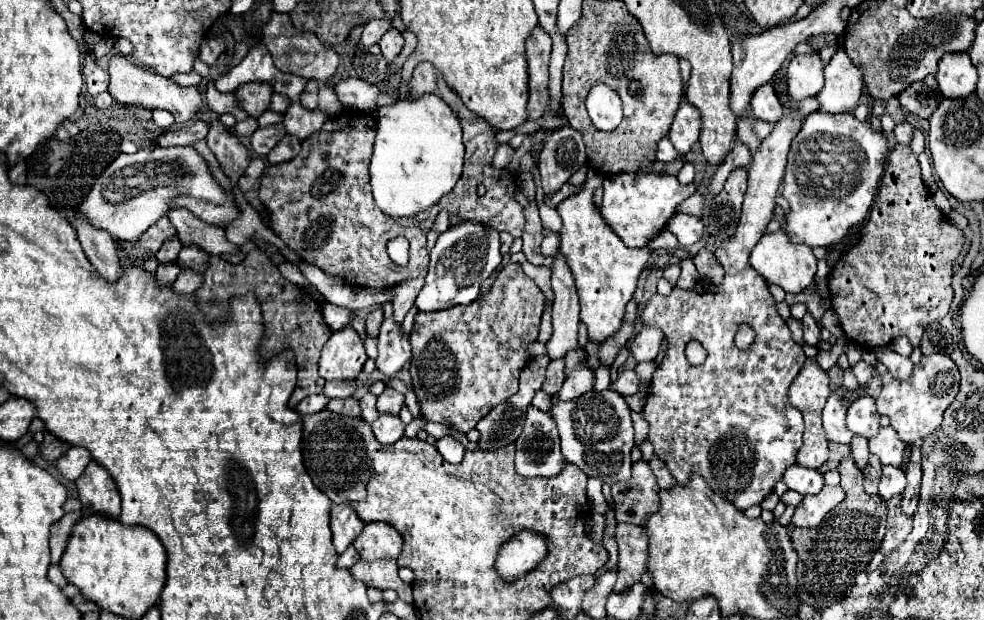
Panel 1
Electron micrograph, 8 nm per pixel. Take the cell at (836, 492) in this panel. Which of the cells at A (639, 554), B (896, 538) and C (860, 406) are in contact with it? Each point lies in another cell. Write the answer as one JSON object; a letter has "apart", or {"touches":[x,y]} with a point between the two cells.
{"A":"apart","B":"apart","C":"apart"}

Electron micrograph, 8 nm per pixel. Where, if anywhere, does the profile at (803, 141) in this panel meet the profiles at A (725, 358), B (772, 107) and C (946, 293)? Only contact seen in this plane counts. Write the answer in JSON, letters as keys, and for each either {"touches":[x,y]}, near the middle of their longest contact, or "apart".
{"A":{"touches":[789,150]},"B":"apart","C":{"touches":[878,188]}}

